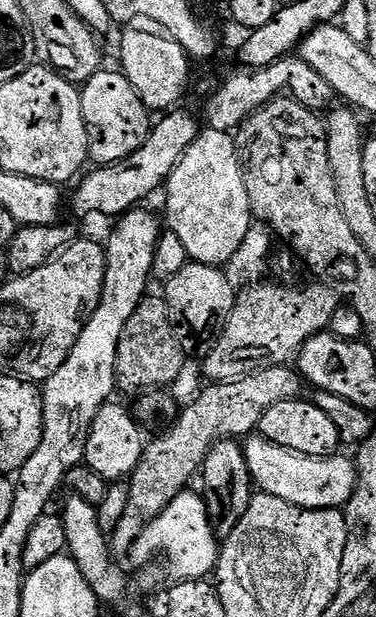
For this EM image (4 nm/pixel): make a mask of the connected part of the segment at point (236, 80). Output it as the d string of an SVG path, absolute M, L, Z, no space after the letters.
M298 55L281 57L265 69L240 67L237 70L237 73L230 74L217 87L216 94L208 101L206 125L209 129L231 134L239 130L250 115L254 115L266 103L281 95L293 97L298 103L313 111L327 110L333 104L331 101L334 101L334 94L330 83L326 83L326 79L322 79L322 75L318 75L318 71L314 71L314 67L310 67L310 63L306 63Z

